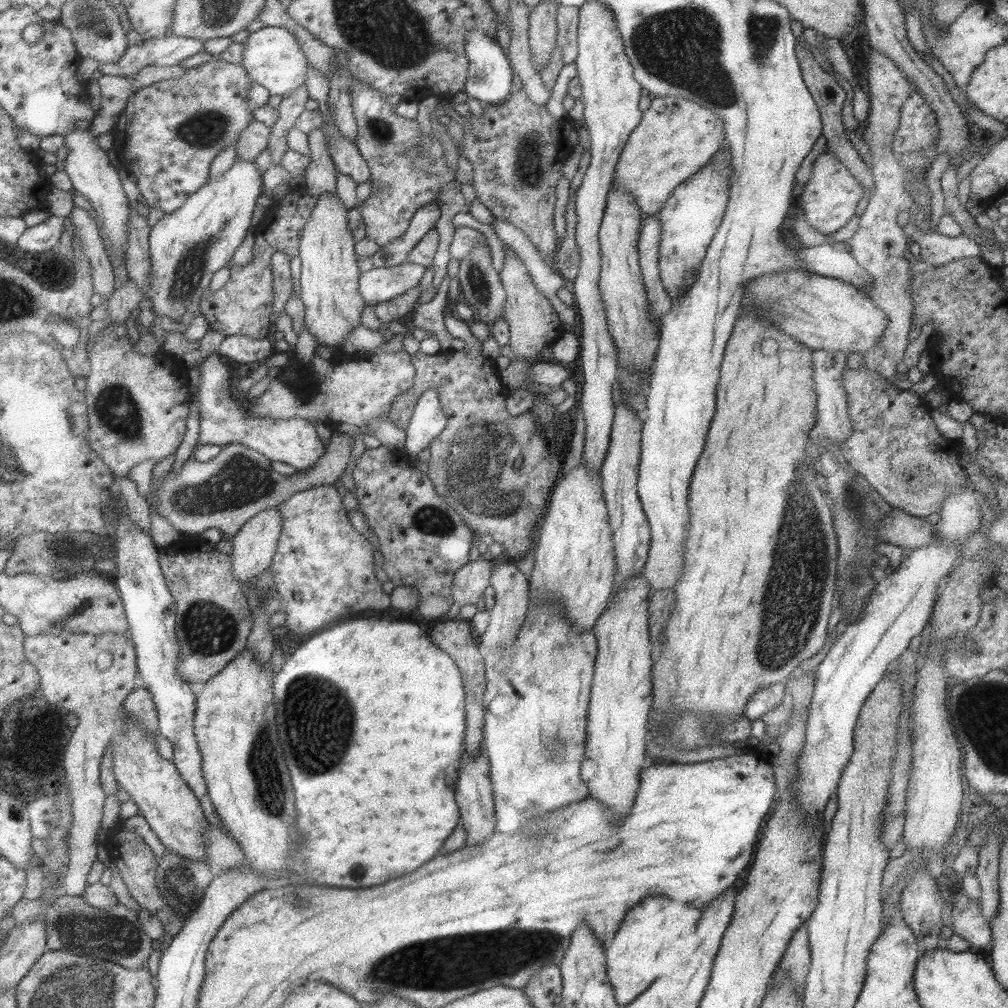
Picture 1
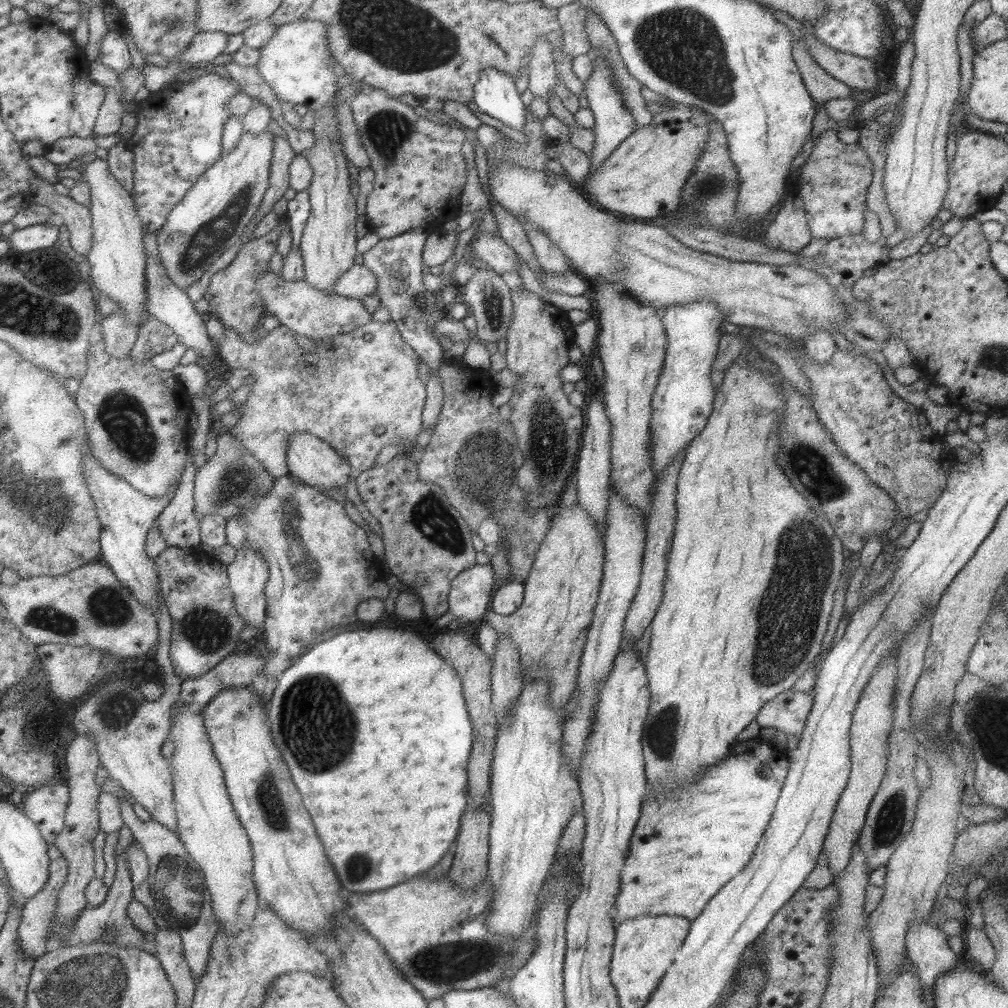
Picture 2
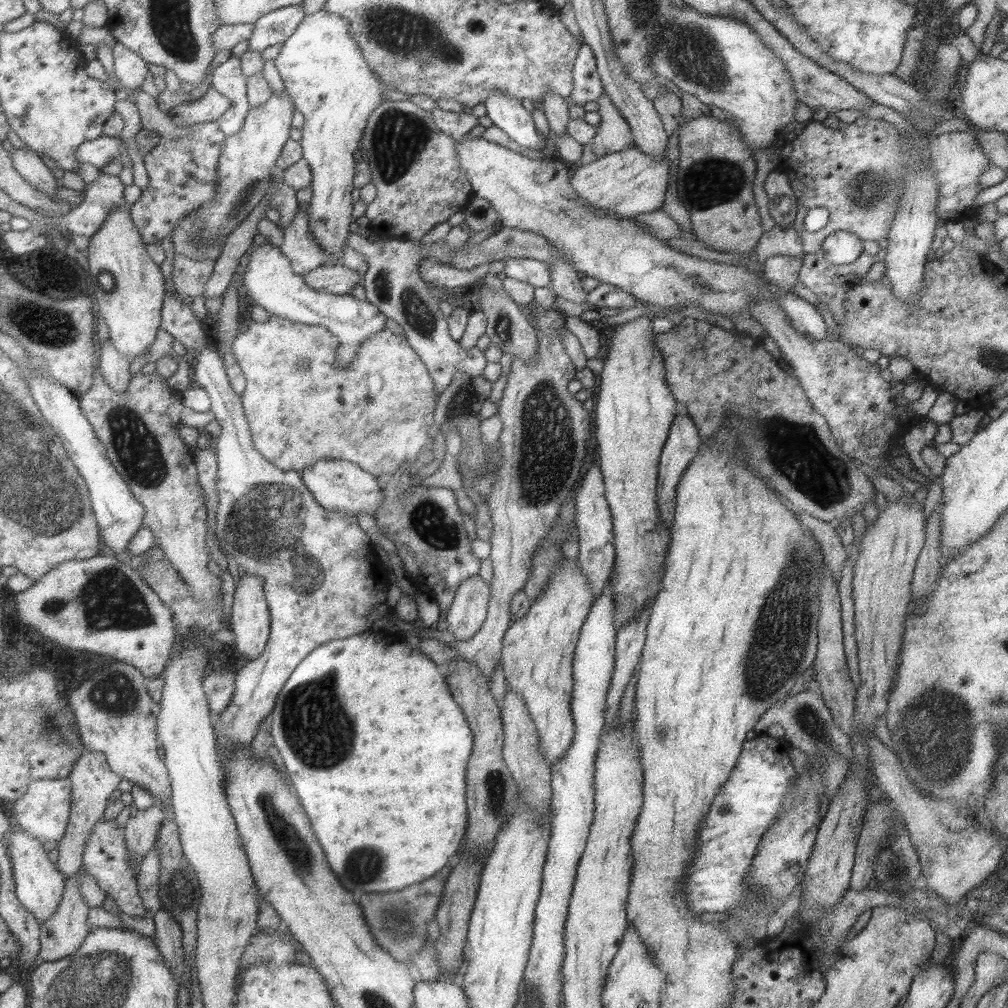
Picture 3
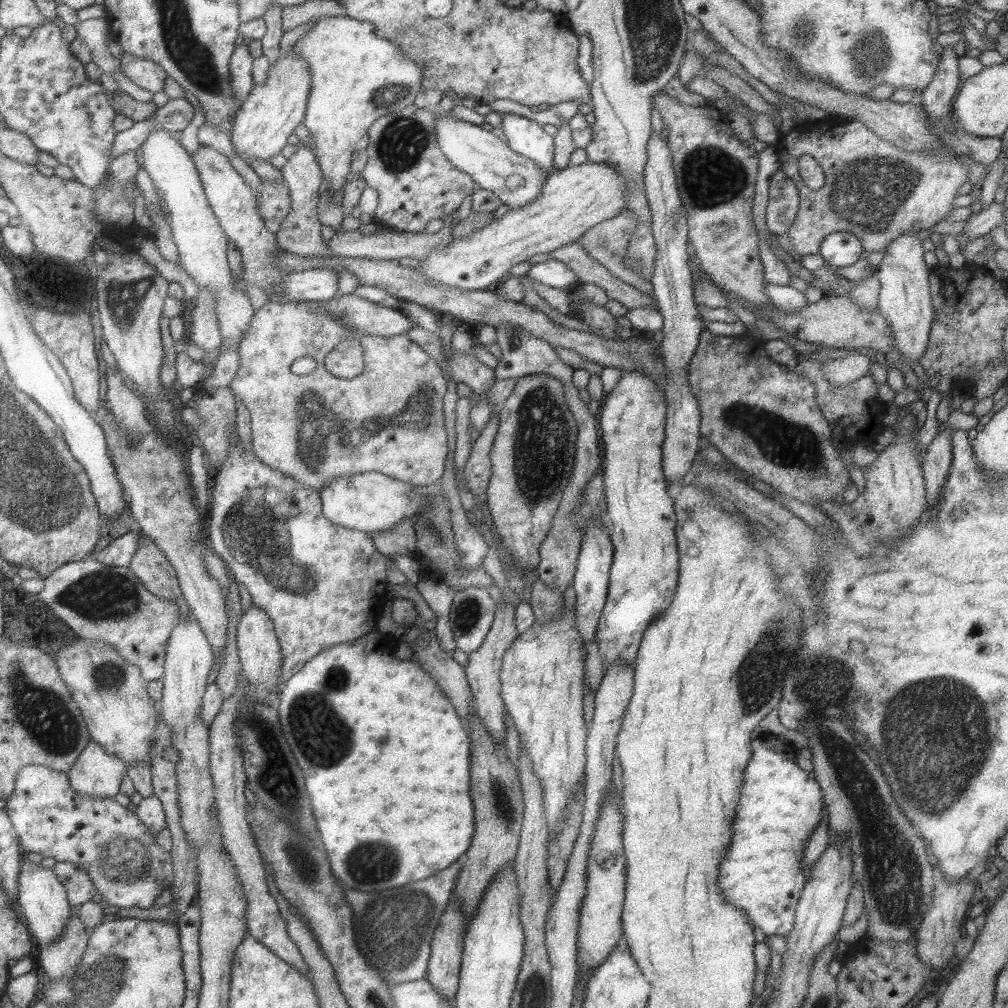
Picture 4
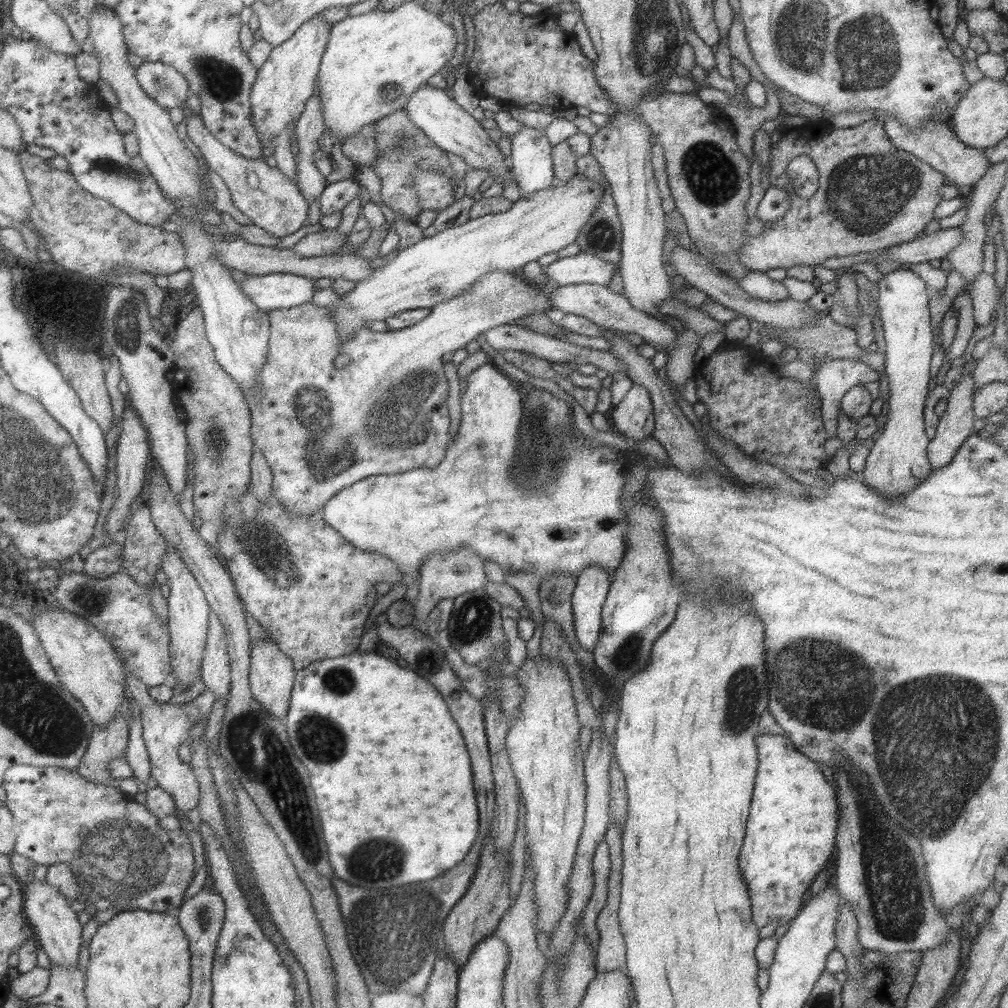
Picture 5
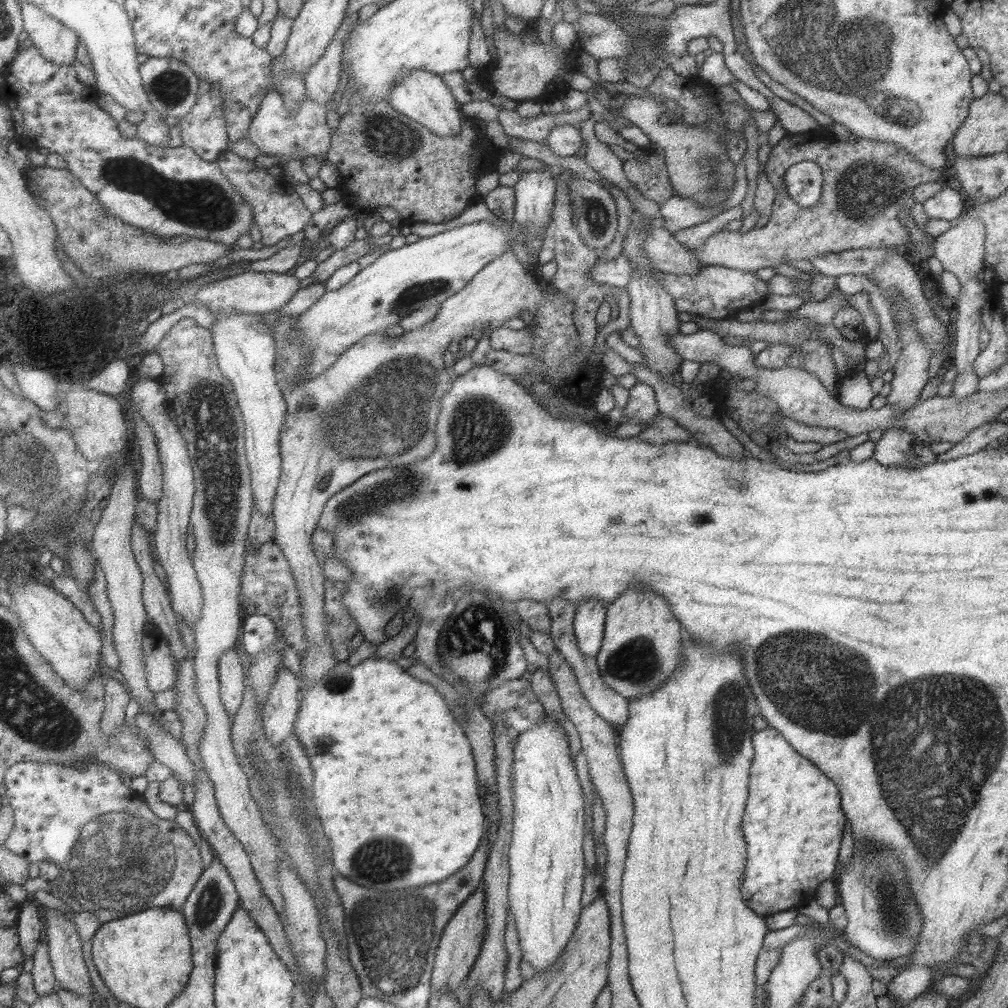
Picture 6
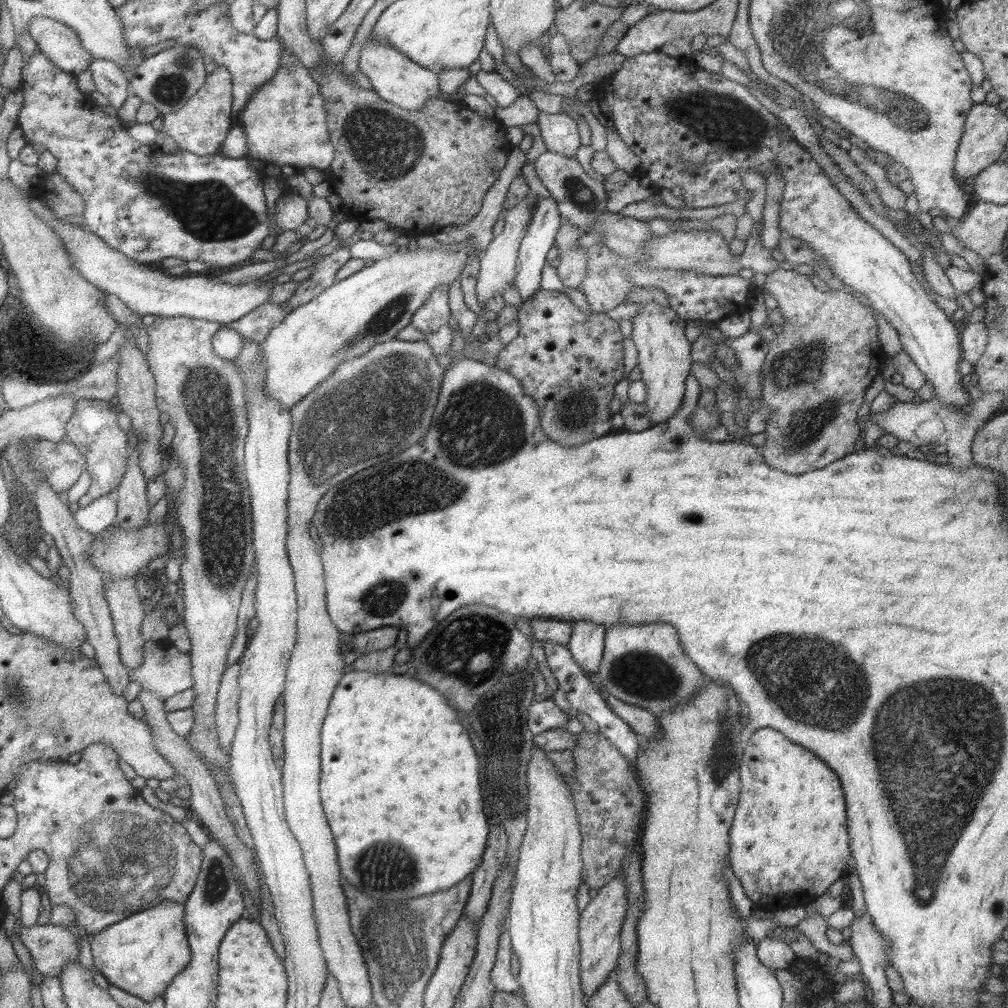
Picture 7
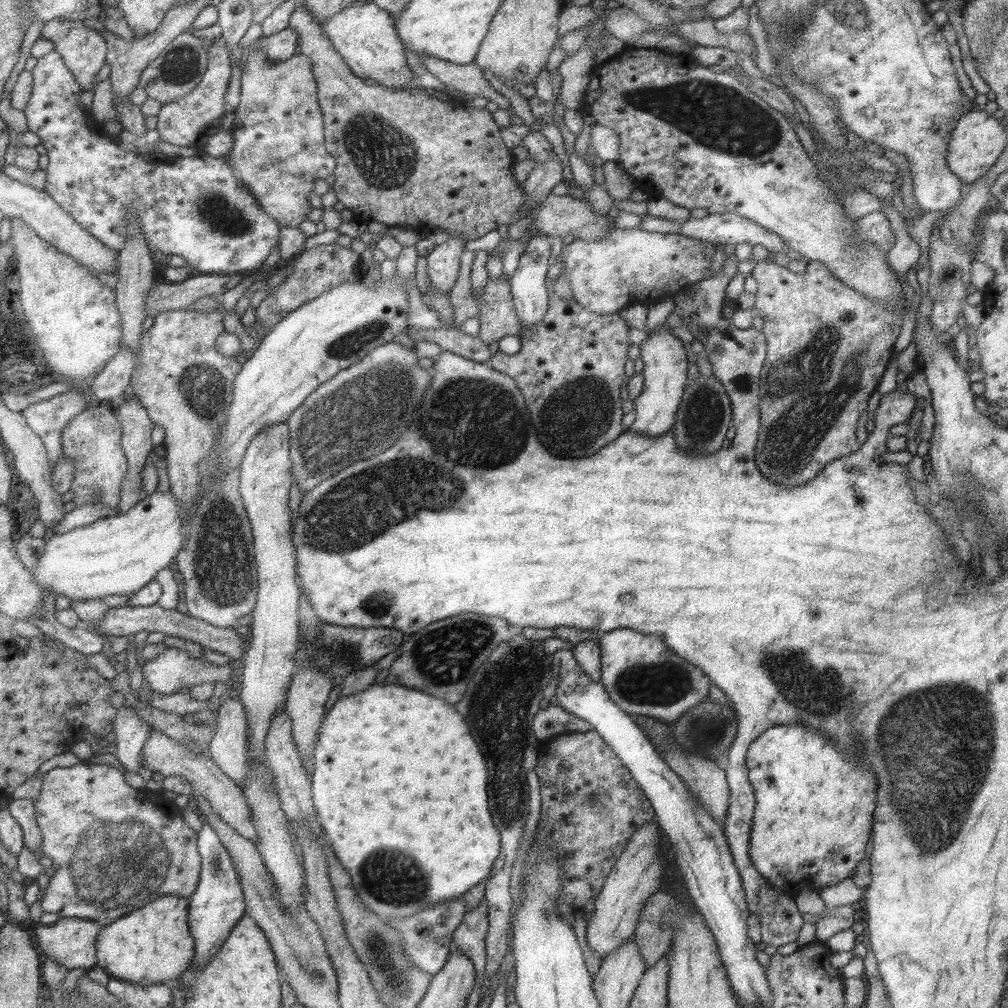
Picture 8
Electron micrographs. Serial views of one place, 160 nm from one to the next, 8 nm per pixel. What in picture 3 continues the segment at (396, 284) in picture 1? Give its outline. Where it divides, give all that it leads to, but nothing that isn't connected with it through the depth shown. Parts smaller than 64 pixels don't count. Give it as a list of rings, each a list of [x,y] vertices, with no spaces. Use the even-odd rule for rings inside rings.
[[[340,262],[321,264],[302,276],[307,287],[315,292],[327,292],[336,296],[349,294],[355,285],[361,283],[362,275],[355,269],[348,269]]]

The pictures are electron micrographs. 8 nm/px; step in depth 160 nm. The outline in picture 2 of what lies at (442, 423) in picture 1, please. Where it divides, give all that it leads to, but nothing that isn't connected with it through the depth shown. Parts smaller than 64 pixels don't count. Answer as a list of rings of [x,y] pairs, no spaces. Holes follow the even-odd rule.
[[[431,225],[415,227],[397,236],[379,239],[369,250],[361,253],[362,265],[372,272],[376,278],[377,289],[375,296],[379,298],[379,306],[387,308],[390,321],[396,325],[399,335],[409,348],[415,352],[418,359],[430,370],[430,376],[425,384],[426,397],[421,411],[421,430],[434,427],[437,424],[440,408],[444,402],[442,386],[438,374],[439,366],[444,363],[441,357],[441,347],[433,335],[435,324],[446,316],[446,312],[437,308],[438,297],[436,293],[425,290],[422,282],[422,248],[430,230]]]

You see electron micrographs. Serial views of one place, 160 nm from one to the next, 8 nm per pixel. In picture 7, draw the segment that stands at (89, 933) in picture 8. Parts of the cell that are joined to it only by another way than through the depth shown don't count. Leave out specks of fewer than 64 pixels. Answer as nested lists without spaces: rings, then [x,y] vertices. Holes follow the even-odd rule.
[[[76,923],[68,926],[35,924],[31,928],[19,925],[19,938],[30,952],[33,964],[42,977],[58,976],[67,961],[78,958],[79,933],[85,932]]]

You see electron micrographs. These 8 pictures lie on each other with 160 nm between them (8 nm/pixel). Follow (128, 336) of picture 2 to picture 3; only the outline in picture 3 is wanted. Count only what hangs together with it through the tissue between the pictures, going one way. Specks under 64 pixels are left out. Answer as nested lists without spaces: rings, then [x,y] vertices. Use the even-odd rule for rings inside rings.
[[[108,339],[100,344],[98,363],[98,370],[105,382],[111,390],[121,394],[126,389],[131,376],[129,374],[130,360],[127,356],[121,356],[115,350],[115,345]]]

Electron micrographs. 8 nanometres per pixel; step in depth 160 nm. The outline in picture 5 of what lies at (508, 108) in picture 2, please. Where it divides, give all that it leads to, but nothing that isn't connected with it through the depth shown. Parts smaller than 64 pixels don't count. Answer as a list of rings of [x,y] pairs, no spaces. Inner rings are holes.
[[[521,127],[517,132],[510,135],[512,178],[519,186],[521,197],[526,197],[532,192],[542,191],[555,182],[552,165],[552,146],[544,131],[532,127]]]

